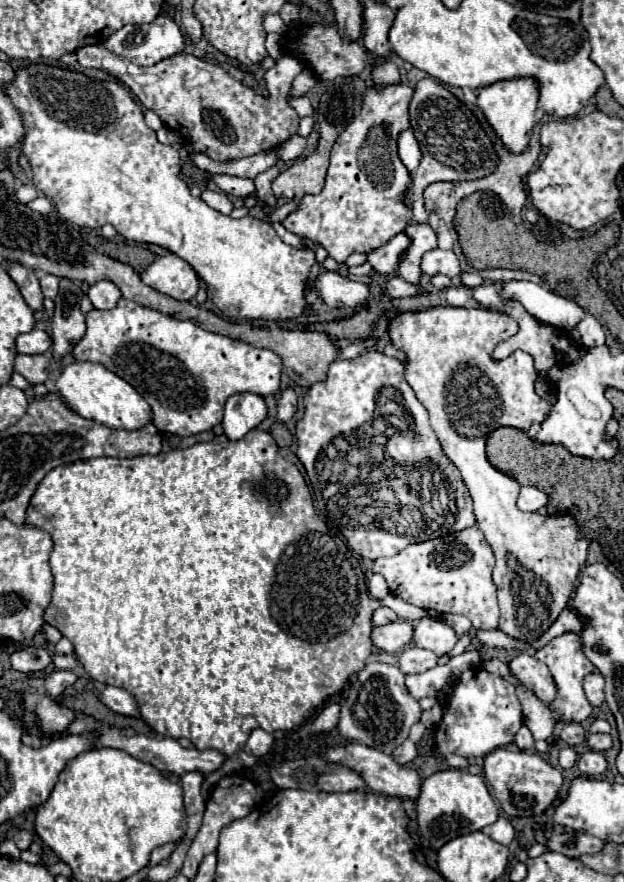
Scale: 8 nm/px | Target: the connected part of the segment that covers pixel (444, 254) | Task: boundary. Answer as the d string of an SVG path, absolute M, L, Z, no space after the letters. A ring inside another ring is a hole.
M433 249L423 255L421 259L421 269L425 275L433 277L435 273L447 275L447 277L457 277L461 273L459 259L453 251L443 251L443 249Z

